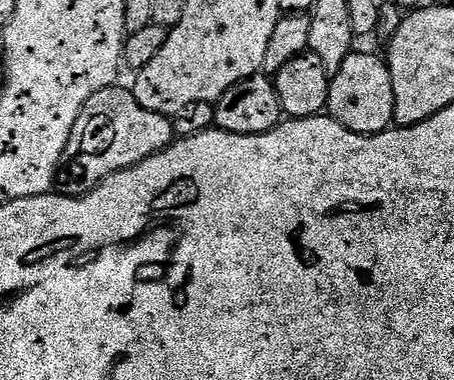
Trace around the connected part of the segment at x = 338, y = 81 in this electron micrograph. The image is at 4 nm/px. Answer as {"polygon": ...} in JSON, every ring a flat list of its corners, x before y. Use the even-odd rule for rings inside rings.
{"polygon":[[353,52,342,60,328,83,327,113,338,124,359,134,380,134,394,122,394,84,390,80,387,61,376,54]]}

